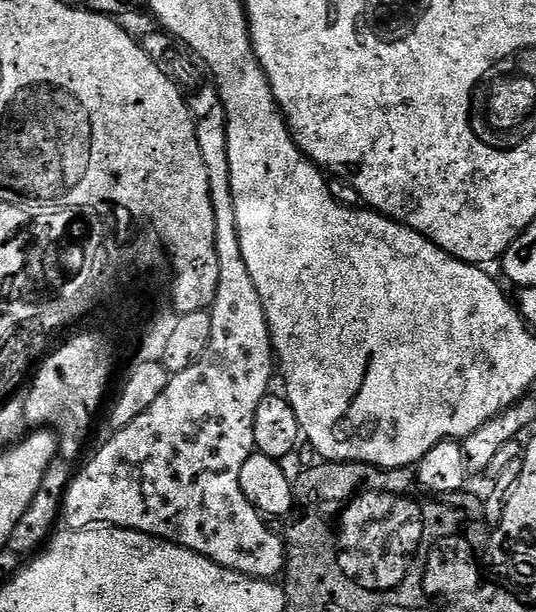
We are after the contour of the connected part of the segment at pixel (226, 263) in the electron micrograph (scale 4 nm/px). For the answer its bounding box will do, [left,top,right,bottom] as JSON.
[61,83,286,581]

